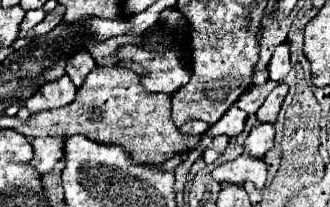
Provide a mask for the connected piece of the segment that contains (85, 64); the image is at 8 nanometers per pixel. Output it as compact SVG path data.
M88 50L84 52L78 52L76 56L72 56L72 60L68 62L68 68L66 68L66 74L70 76L70 80L76 84L76 86L82 86L84 78L94 70L96 62L92 58L92 54Z

